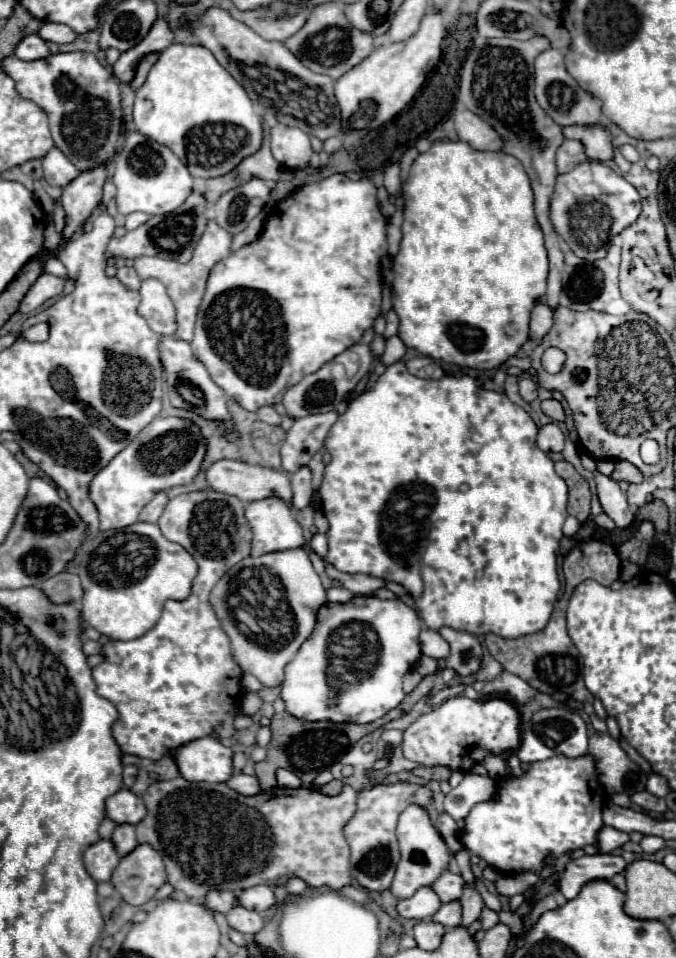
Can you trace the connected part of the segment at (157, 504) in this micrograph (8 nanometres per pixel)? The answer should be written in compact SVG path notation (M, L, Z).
M157 492L155 498L141 510L139 520L141 520L141 522L151 522L151 524L155 524L155 522L159 520L159 516L163 514L163 508L165 508L167 500L169 500L169 498L167 498L165 492Z

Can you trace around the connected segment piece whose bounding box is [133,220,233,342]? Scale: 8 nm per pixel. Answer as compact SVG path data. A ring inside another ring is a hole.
M209 222L195 252L193 252L193 258L189 262L177 262L177 260L163 260L163 258L157 258L157 256L141 256L141 258L135 258L135 270L139 274L141 280L145 278L157 278L165 284L173 304L175 304L175 310L177 310L177 330L173 334L173 338L177 340L185 340L185 342L191 342L193 340L193 326L195 326L195 316L197 316L197 310L199 310L199 304L201 304L201 298L203 298L203 292L205 292L205 282L207 282L207 276L209 276L209 270L223 258L227 258L231 254L231 240L233 236L217 226L217 222Z

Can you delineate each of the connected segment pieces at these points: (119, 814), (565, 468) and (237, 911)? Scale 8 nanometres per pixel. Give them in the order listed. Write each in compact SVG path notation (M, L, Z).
M121 788L119 792L115 792L113 796L107 798L105 814L115 824L121 824L121 822L137 824L137 822L141 822L141 818L145 818L145 804L131 790Z
M561 460L561 462L555 462L555 472L567 482L567 488L569 488L569 502L567 502L567 512L571 516L575 516L577 520L585 522L587 516L589 516L589 502L591 502L591 492L589 492L589 486L587 482L575 472L575 468Z
M233 906L233 908L225 914L225 918L227 918L227 924L229 924L233 930L239 930L239 932L249 934L249 936L257 934L257 932L263 928L263 924L265 924L265 920L263 920L263 916L261 916L259 912L255 912L255 910L245 910L243 906Z

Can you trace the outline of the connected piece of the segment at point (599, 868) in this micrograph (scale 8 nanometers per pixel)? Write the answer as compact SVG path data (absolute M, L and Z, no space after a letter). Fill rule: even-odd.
M593 854L593 856L581 856L575 860L569 860L561 876L555 880L557 890L567 898L575 898L581 886L589 880L605 878L611 880L615 874L625 870L625 860L615 854Z

